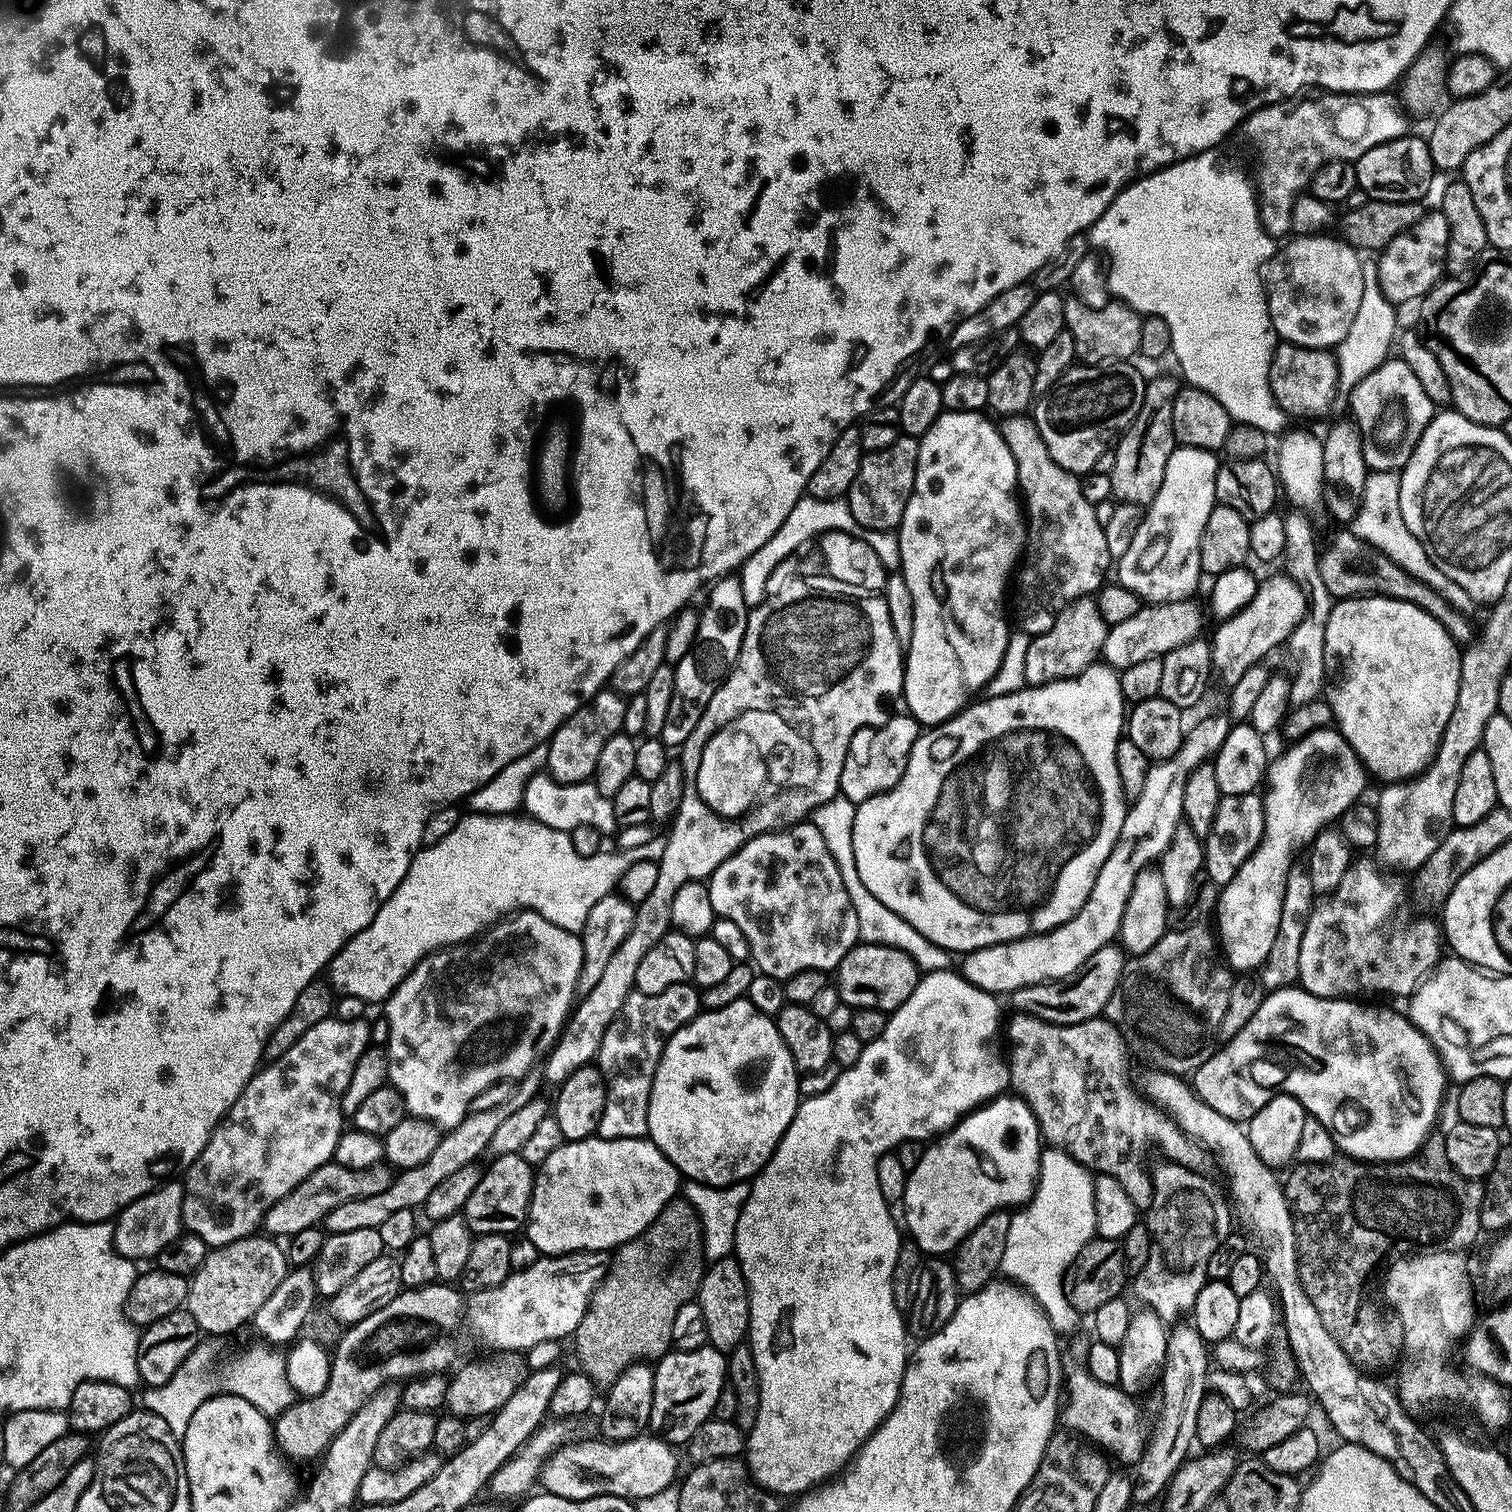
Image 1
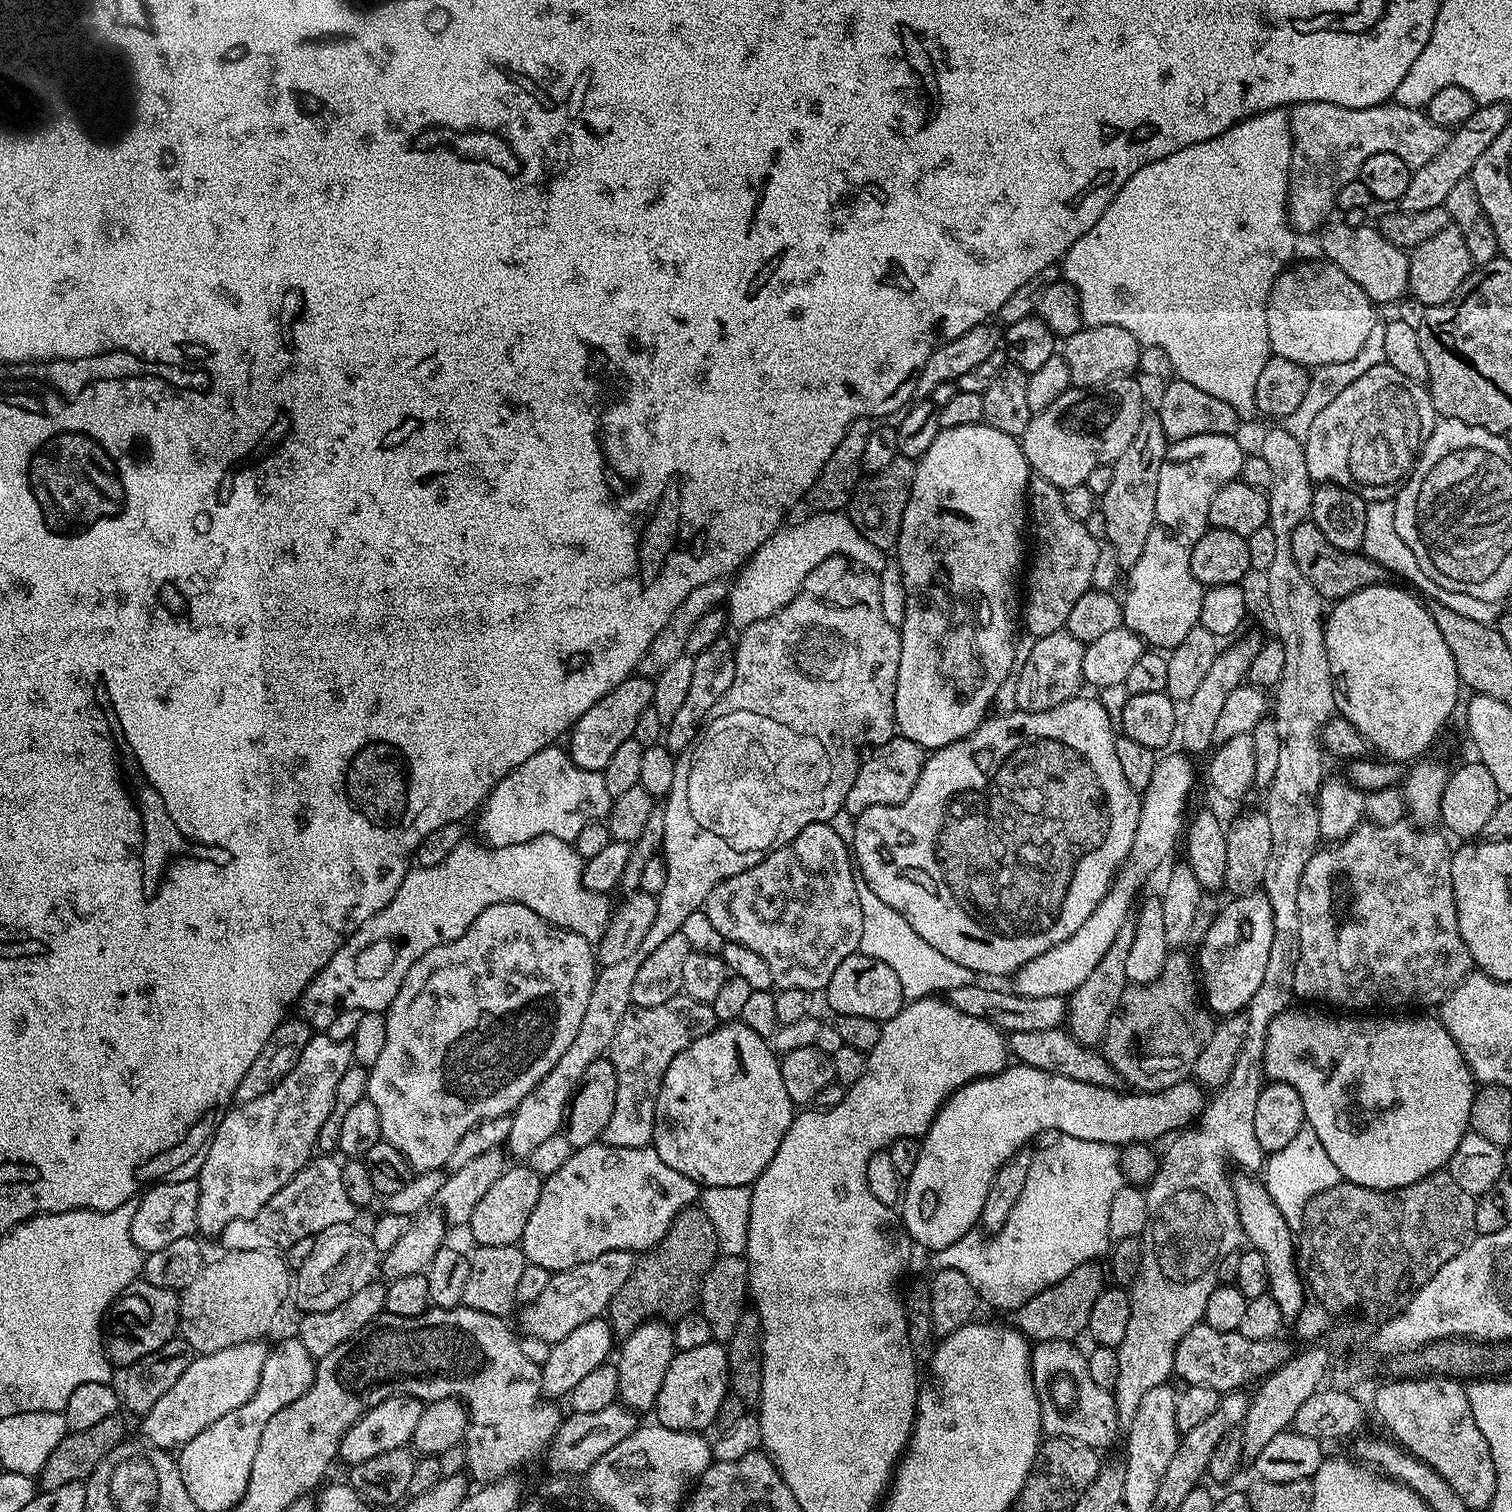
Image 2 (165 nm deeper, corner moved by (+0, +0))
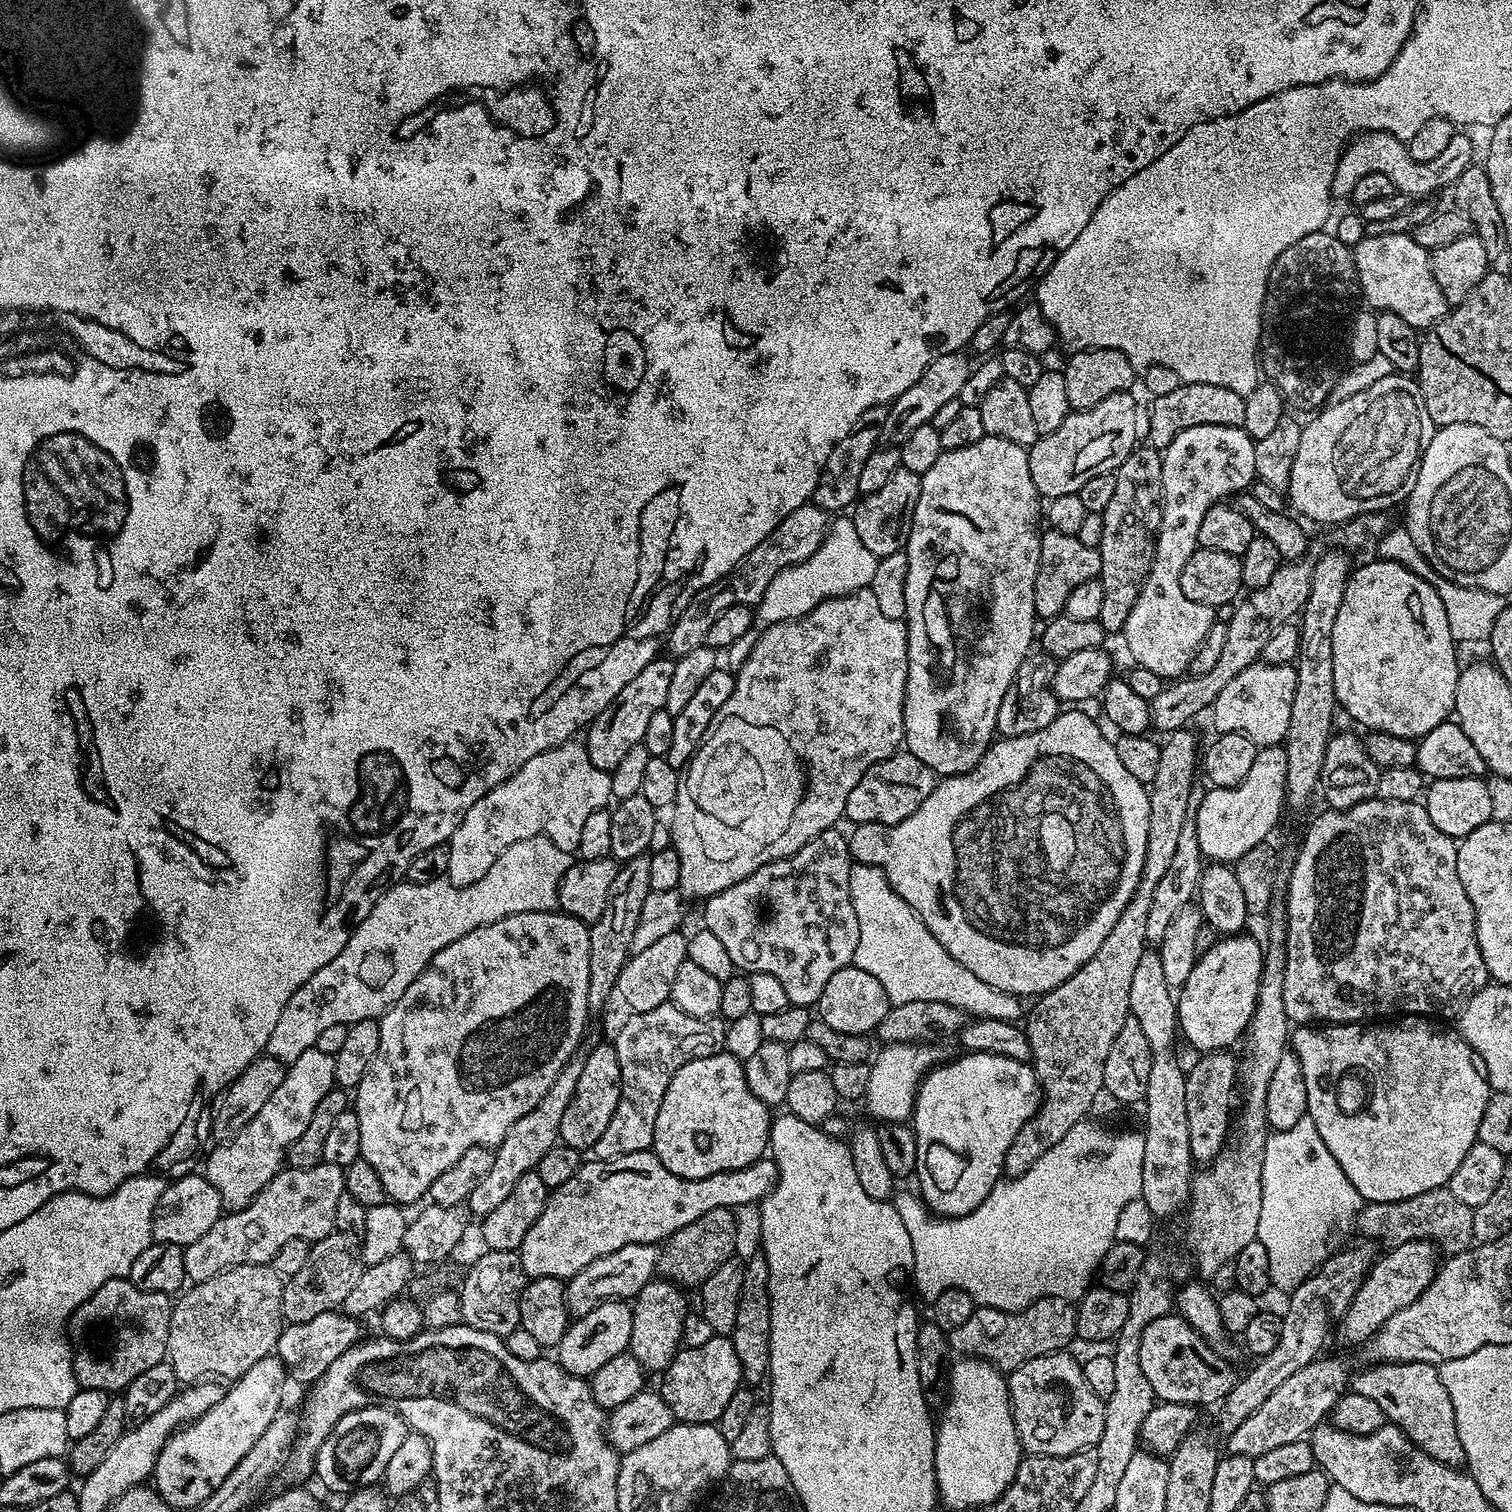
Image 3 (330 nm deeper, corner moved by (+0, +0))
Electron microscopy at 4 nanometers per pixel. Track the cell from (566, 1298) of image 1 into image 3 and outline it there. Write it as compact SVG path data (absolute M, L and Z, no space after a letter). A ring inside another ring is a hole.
M631 1244L622 1246L622 1250L614 1250L614 1254L606 1254L590 1266L574 1274L564 1286L564 1307L569 1317L575 1318L590 1314L605 1300L627 1301L634 1298L657 1275L660 1253L655 1244Z

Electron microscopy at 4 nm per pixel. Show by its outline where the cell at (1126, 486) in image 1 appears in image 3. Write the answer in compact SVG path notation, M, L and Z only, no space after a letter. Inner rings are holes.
M1137 446L1124 459L1114 475L1114 494L1102 513L1102 542L1099 546L1102 586L1102 610L1099 622L1105 633L1123 633L1126 618L1144 585L1146 574L1152 568L1156 553L1156 536L1160 533L1163 512L1161 453L1151 446Z

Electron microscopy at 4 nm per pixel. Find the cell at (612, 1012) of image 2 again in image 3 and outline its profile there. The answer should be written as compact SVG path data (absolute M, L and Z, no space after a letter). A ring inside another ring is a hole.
M577 1054L570 1057L566 1066L562 1066L558 1078L554 1078L554 1086L550 1086L550 1090L546 1090L546 1094L540 1099L538 1106L534 1106L534 1110L530 1110L528 1114L518 1118L518 1122L514 1122L514 1126L510 1126L510 1130L506 1130L506 1138L495 1149L494 1167L498 1168L498 1184L514 1186L514 1182L518 1182L518 1178L522 1178L522 1174L535 1169L536 1163L540 1161L542 1154L546 1154L546 1150L550 1150L558 1143L562 1114L566 1114L566 1106L570 1106L570 1098L574 1098L574 1086L578 1086L578 1078L582 1074L583 1065L583 1055Z

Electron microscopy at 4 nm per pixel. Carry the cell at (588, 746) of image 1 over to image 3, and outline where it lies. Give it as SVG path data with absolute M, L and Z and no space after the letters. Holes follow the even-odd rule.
M657 658L651 660L602 710L592 719L591 724L587 725L588 742L587 750L590 762L598 766L598 770L611 773L622 762L622 754L630 750L634 745L643 741L646 734L646 725L650 722L653 714L664 711L666 702L666 689L670 686L670 677L674 675L676 660L672 658Z

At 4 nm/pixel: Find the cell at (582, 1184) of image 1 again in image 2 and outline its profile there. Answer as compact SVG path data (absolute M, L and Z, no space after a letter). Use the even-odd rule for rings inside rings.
M597 1142L573 1151L566 1166L543 1177L540 1185L538 1206L526 1222L522 1247L525 1261L542 1266L547 1272L565 1272L579 1264L590 1262L607 1252L630 1252L643 1254L652 1248L670 1230L672 1220L684 1208L691 1208L698 1200L698 1185L670 1170L655 1148L612 1148Z

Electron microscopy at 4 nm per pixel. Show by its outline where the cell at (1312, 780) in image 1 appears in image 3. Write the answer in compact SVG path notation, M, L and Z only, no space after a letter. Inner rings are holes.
M1228 934L1217 939L1213 948L1198 957L1194 970L1190 970L1190 978L1186 978L1183 988L1179 989L1175 1001L1178 1028L1183 1039L1185 1036L1197 1048L1197 1053L1231 1049L1231 1044L1248 1031L1248 1023L1256 1009L1260 979L1264 973L1264 948L1254 937L1248 935Z

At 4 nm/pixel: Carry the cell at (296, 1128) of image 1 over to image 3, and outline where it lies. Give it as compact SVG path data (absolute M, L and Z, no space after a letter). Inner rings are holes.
M316 1047L306 1050L306 1054L285 1071L282 1086L270 1094L266 1106L262 1106L262 1110L258 1110L258 1114L254 1114L232 1140L215 1145L216 1149L208 1156L206 1175L218 1190L220 1203L225 1209L244 1208L285 1167L288 1149L302 1138L318 1102L322 1102L336 1084L335 1061L335 1056L322 1054L322 1050Z

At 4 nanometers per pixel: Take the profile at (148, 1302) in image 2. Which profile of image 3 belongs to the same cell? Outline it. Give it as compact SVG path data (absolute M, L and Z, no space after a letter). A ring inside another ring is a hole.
M127 1278L103 1284L92 1297L72 1311L72 1316L66 1325L67 1339L78 1353L79 1364L75 1369L77 1385L80 1388L97 1388L109 1394L120 1394L131 1380L138 1378L138 1374L150 1370L150 1366L165 1363L168 1355L172 1306L173 1301L169 1293L138 1290Z

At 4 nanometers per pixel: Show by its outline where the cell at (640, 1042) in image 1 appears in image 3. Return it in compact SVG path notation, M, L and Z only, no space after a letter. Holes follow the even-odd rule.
M669 1002L654 1010L632 1012L629 1020L616 1032L614 1043L618 1054L618 1070L622 1070L618 1110L606 1126L606 1134L590 1149L598 1160L613 1160L626 1154L647 1152L654 1142L654 1122L658 1122L658 1106L678 1070L694 1058L706 1058L725 1047L726 1024L723 1019L694 1018Z

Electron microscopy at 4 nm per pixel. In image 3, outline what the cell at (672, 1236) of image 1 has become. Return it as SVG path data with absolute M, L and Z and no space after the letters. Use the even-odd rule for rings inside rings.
M715 1208L702 1218L694 1218L690 1226L682 1226L667 1240L663 1241L659 1249L660 1263L658 1272L663 1279L679 1284L681 1289L699 1289L701 1284L722 1266L722 1262L733 1259L736 1253L736 1216L737 1213L731 1208Z

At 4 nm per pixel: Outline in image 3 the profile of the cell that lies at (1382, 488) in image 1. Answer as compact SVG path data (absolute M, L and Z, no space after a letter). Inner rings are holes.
M1389 527L1388 531L1379 537L1378 544L1380 544L1379 559L1393 560L1402 566L1406 566L1406 570L1418 574L1418 578L1430 582L1430 586L1436 588L1438 598L1442 598L1442 606L1446 606L1446 618L1450 622L1450 634L1453 640L1457 642L1465 640L1468 644L1476 644L1479 640L1480 643L1487 641L1490 630L1494 630L1494 622L1497 621L1498 614L1502 614L1506 603L1505 597L1501 593L1458 586L1454 582L1439 576L1428 565L1428 561L1424 559L1424 555L1420 553L1418 546L1414 546L1414 538L1410 538L1407 527Z

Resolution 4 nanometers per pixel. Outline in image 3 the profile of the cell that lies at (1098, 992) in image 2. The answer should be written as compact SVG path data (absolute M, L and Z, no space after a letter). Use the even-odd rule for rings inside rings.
M1185 726L1167 733L1160 744L1158 774L1148 788L1148 837L1146 858L1140 861L1142 874L1126 910L1118 914L1114 930L1106 934L1106 942L1094 958L1090 958L1069 980L1057 988L1051 988L1035 1001L1028 1016L1026 1033L1032 1059L1030 1061L1040 1080L1042 1099L1040 1109L1014 1134L1010 1150L1002 1169L1008 1178L1024 1176L1050 1146L1062 1142L1075 1124L1081 1123L1092 1108L1096 1095L1104 1092L1104 1067L1106 1054L1118 1038L1118 1030L1130 1014L1130 982L1134 982L1134 970L1138 958L1149 947L1146 938L1146 917L1150 914L1154 886L1166 875L1170 858L1178 846L1182 826L1190 818L1190 798L1194 795L1192 783L1198 780L1198 748L1191 727Z

